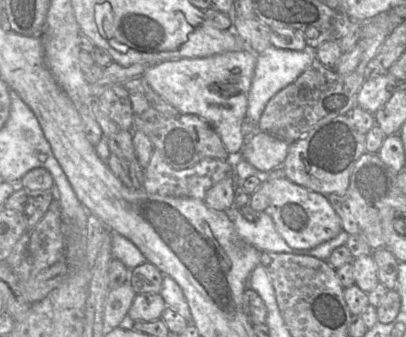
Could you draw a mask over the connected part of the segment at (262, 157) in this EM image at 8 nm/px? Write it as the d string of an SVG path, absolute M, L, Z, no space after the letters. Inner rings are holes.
M256 129L246 141L241 156L261 172L269 172L282 166L288 153L289 143Z

